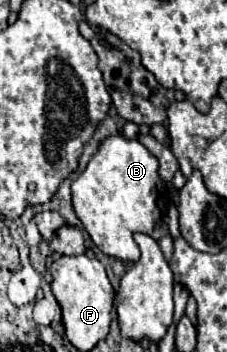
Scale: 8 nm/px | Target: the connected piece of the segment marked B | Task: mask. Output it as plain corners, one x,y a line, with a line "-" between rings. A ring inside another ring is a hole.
122,134
106,136
98,152
90,158
86,170
72,180
72,206
92,242
108,256
122,262
136,262
140,248
132,234
152,234
154,224
162,218
162,208
168,204
168,192
158,176
158,160
138,142

